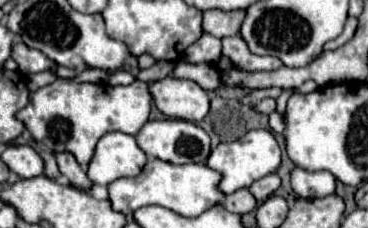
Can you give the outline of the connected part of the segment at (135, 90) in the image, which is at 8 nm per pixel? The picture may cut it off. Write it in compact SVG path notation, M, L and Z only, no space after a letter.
M57 78L53 84L31 92L29 104L17 114L17 118L37 142L47 144L51 152L71 152L77 162L87 168L101 136L115 130L135 136L143 128L143 124L149 120L151 102L153 98L149 84L139 80L129 86L107 86Z

